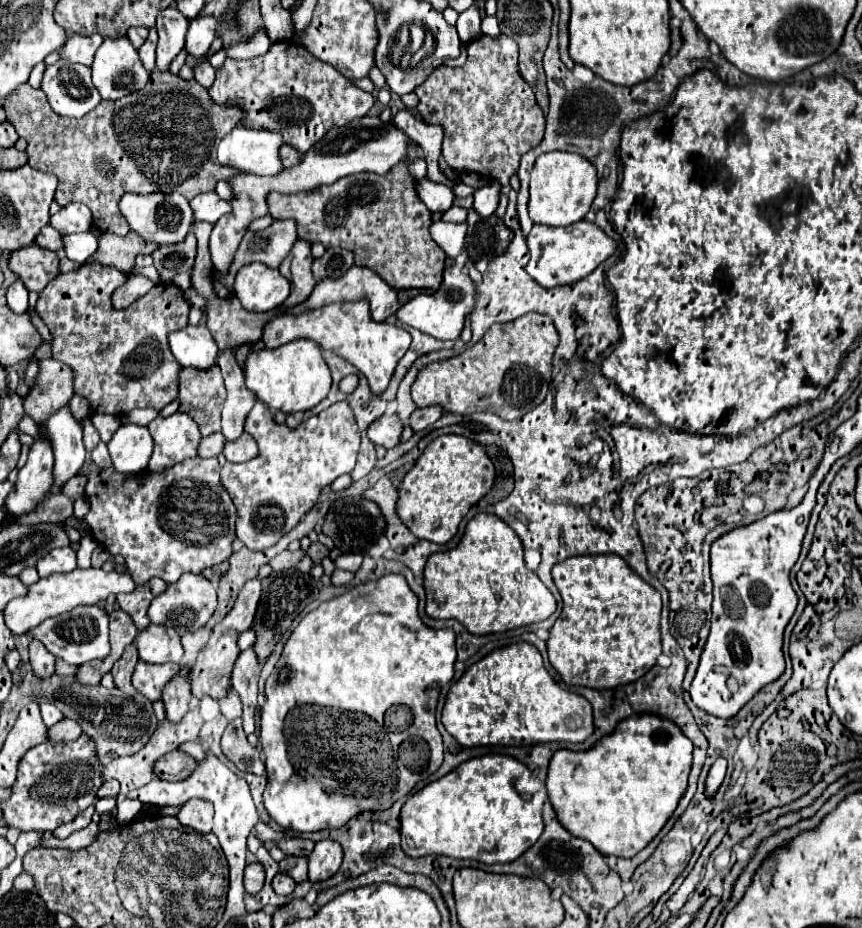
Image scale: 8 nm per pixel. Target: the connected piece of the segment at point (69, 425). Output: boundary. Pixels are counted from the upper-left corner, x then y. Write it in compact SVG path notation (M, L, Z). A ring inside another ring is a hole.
M68 407L56 411L46 423L40 425L40 433L50 437L54 449L52 489L56 493L68 479L72 479L86 461L86 449L82 445L82 427L74 421Z

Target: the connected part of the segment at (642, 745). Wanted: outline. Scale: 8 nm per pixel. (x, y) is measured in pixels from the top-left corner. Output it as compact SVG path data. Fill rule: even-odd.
M632 715L616 725L612 735L606 735L588 751L574 753L560 749L554 753L546 777L548 799L572 835L590 841L602 855L634 857L640 853L666 825L684 795L688 773L692 767L694 743L680 731L680 727L658 715Z

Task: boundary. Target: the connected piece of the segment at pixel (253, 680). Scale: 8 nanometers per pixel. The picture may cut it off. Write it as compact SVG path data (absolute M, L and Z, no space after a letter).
M248 647L246 651L240 653L234 673L232 673L232 689L240 695L244 713L244 731L246 735L256 733L256 707L258 707L258 675L262 671L262 663L256 657L254 647Z

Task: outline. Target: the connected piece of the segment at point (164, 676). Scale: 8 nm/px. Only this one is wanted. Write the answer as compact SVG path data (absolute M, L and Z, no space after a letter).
M138 663L136 671L132 675L132 685L138 693L142 693L148 701L158 701L162 695L164 685L180 671L180 665L172 665L172 663L164 663L164 665L146 665L146 663Z

